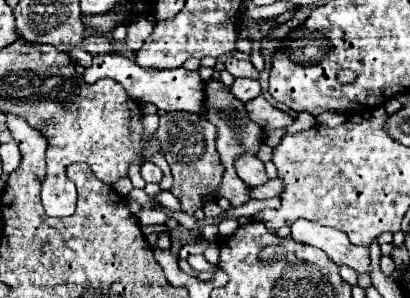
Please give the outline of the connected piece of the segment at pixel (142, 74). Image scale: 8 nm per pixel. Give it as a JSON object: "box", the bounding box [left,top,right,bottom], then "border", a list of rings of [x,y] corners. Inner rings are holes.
{"box":[84,55,206,113],"border":[[[94,55],[92,67],[84,71],[86,83],[96,83],[98,79],[110,77],[118,81],[126,93],[136,103],[152,103],[160,111],[188,111],[188,113],[204,113],[206,107],[206,93],[204,93],[204,81],[198,71],[186,71],[186,69],[168,69],[168,71],[140,71],[142,67],[136,67],[134,61],[122,57],[122,55]]]}

